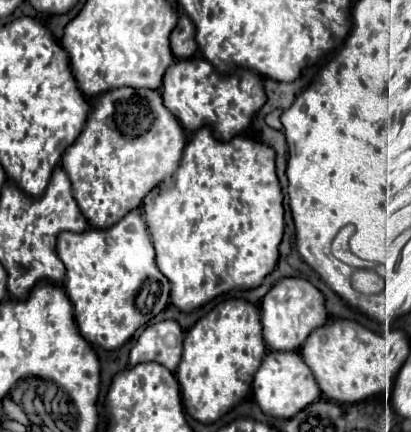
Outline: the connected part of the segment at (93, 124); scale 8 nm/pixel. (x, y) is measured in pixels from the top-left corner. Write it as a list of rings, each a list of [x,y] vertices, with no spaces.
[[[112,89],[94,99],[86,127],[62,157],[74,199],[90,227],[108,229],[126,213],[138,209],[142,199],[170,181],[180,165],[186,133],[164,107],[160,91]]]

